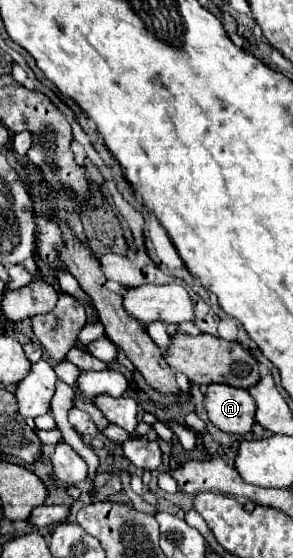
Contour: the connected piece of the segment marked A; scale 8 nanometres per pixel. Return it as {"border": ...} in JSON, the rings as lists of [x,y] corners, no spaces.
{"border":[[[210,384],[204,396],[210,422],[228,434],[248,434],[254,426],[254,398],[248,390],[224,384]]]}

